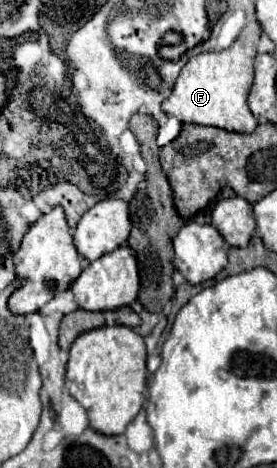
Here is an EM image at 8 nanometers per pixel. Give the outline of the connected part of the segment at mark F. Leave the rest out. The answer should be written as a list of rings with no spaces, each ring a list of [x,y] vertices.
[[[247,24],[239,38],[221,52],[210,52],[210,42],[200,43],[189,50],[189,62],[181,70],[177,84],[171,96],[163,102],[163,110],[169,116],[179,118],[181,122],[199,124],[199,126],[215,126],[229,132],[253,132],[257,128],[257,118],[251,114],[247,106],[247,94],[253,84],[253,60],[257,54],[257,42],[261,36],[261,24]]]

